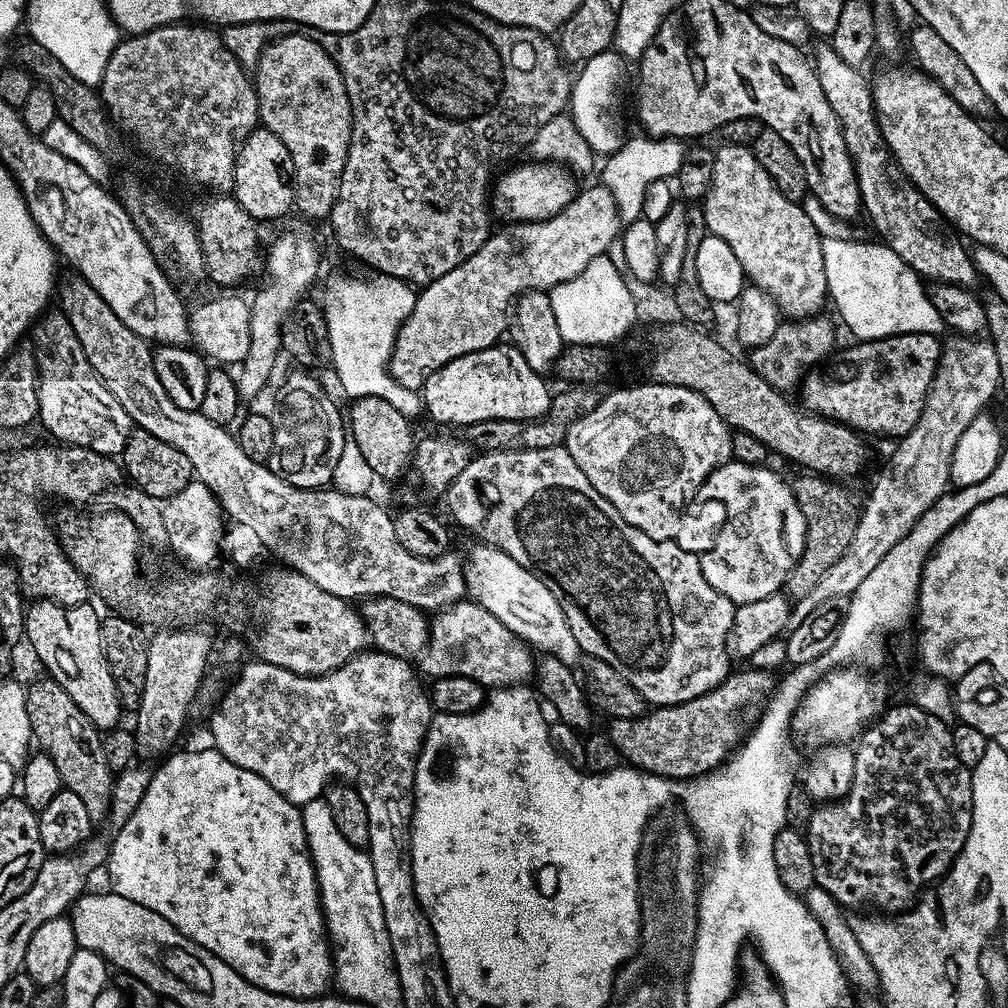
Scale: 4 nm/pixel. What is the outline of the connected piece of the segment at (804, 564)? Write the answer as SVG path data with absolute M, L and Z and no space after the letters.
M800 474L797 480L791 481L795 501L798 502L802 516L806 519L807 538L804 552L788 576L786 592L789 597L799 598L810 594L815 583L826 574L826 570L830 570L830 566L842 555L846 546L850 546L850 538L854 538L858 504L836 484L839 483L833 479L815 474Z

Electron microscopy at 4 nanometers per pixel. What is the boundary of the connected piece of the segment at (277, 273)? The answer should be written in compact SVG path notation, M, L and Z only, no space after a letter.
M286 230L272 244L266 260L266 283L253 297L249 308L250 314L250 347L236 374L236 389L241 399L256 397L269 383L270 372L282 349L281 326L301 300L307 297L307 292L313 284L320 268L320 256L315 242L304 230Z

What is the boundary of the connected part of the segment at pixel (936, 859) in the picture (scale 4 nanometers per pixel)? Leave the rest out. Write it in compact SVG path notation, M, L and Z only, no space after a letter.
M914 703L900 704L897 708L889 707L875 722L865 727L854 751L854 778L849 788L848 795L839 802L824 802L814 807L812 817L809 818L806 839L810 858L814 862L814 874L816 884L837 901L844 910L849 908L864 908L860 910L875 910L880 914L899 914L907 912L918 899L918 893L929 884L935 885L943 877L944 873L952 867L956 856L962 850L966 838L970 834L972 825L972 773L969 768L958 762L958 754L954 754L954 742L949 725L932 717Z

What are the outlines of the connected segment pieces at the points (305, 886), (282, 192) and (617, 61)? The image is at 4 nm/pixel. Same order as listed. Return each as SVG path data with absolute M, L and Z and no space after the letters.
M215 748L201 753L176 750L164 761L166 762L160 769L157 767L153 771L149 792L142 794L142 804L115 833L116 841L111 841L106 865L106 873L108 872L109 878L112 879L111 891L154 910L154 914L162 914L162 918L166 918L170 926L177 928L198 946L210 950L210 954L222 958L222 962L226 962L239 976L246 978L246 982L262 990L299 1000L316 1000L325 995L334 980L334 953L324 923L324 910L320 907L320 887L308 849L303 811L286 798L282 798L282 794L278 794L278 790L274 790L274 786L270 786L266 778L258 778L258 774L242 770L242 766L234 766L230 758L226 758Z
M257 126L239 141L236 149L236 165L234 166L234 182L232 192L234 198L251 214L257 222L276 220L284 216L293 207L292 171L294 162L290 150L282 146L282 138L266 127Z
M609 50L594 58L585 60L580 73L575 73L570 101L570 115L577 130L593 153L611 154L618 151L626 139L624 128L620 125L620 79L624 76L626 61L619 52Z

